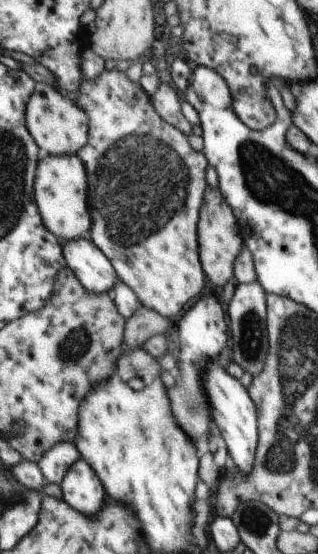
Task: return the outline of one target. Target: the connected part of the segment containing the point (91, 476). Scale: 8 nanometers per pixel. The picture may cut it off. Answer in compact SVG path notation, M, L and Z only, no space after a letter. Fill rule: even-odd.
M82 458L66 475L61 487L63 500L88 515L96 515L106 501L106 489L98 473Z

